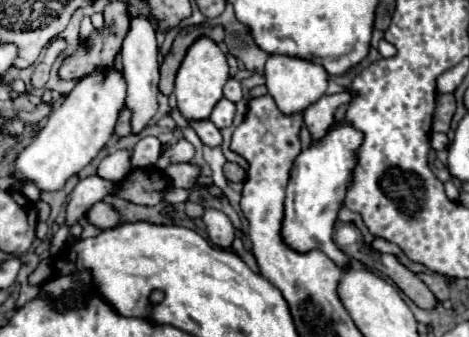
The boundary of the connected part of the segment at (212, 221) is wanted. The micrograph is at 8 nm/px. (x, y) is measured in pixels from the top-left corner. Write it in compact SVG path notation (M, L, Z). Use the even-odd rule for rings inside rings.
M213 208L203 210L203 220L207 224L209 240L219 248L229 250L235 240L235 228L233 228L231 220L221 210L213 210Z

